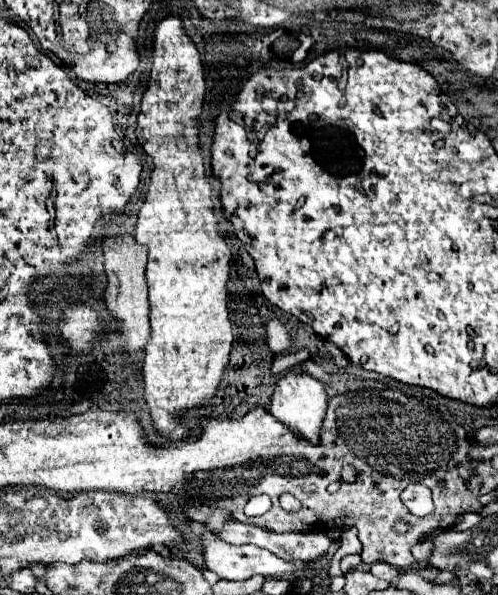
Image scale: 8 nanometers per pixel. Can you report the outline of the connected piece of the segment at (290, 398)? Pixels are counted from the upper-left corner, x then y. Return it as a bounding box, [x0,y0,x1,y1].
[271,371,329,445]

